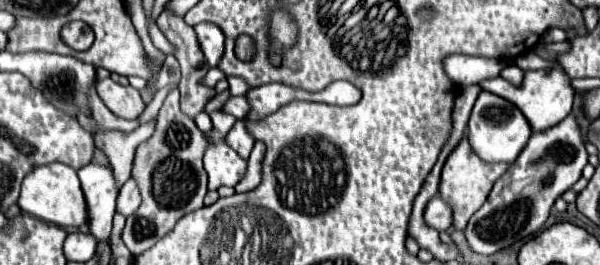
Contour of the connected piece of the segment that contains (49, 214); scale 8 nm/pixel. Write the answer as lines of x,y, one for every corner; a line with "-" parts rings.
50,163
50,165
40,165
32,169
22,181
18,205
24,213
30,213
42,221
48,221
60,227
82,227
88,221
86,199
84,199
78,175
72,167
64,163

